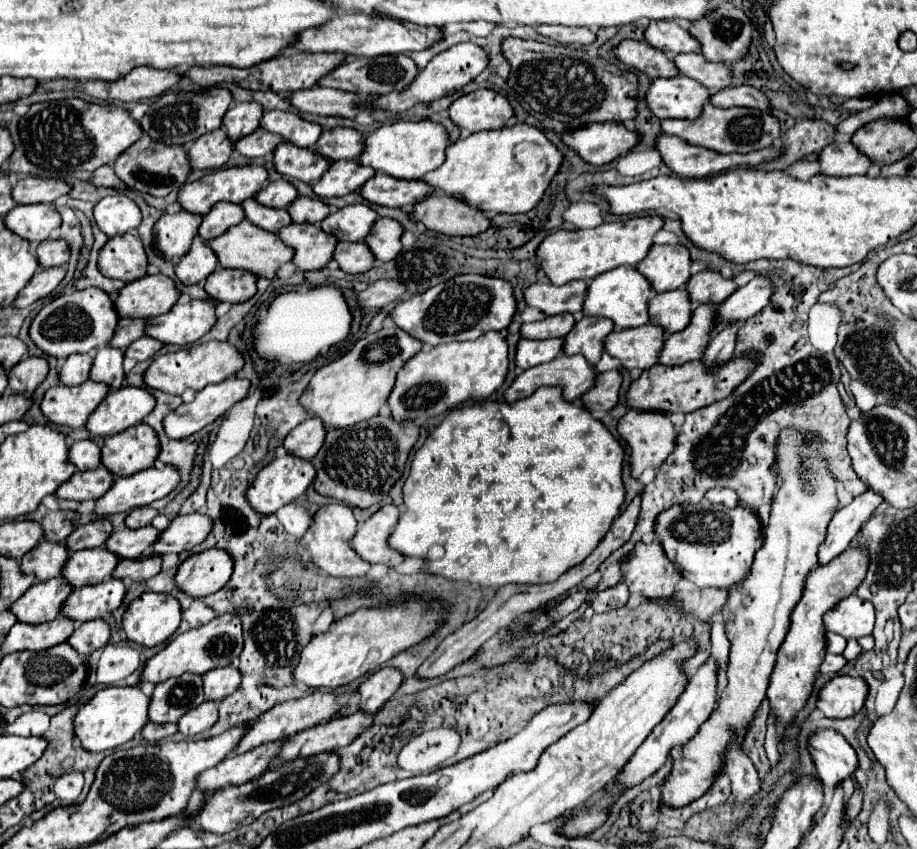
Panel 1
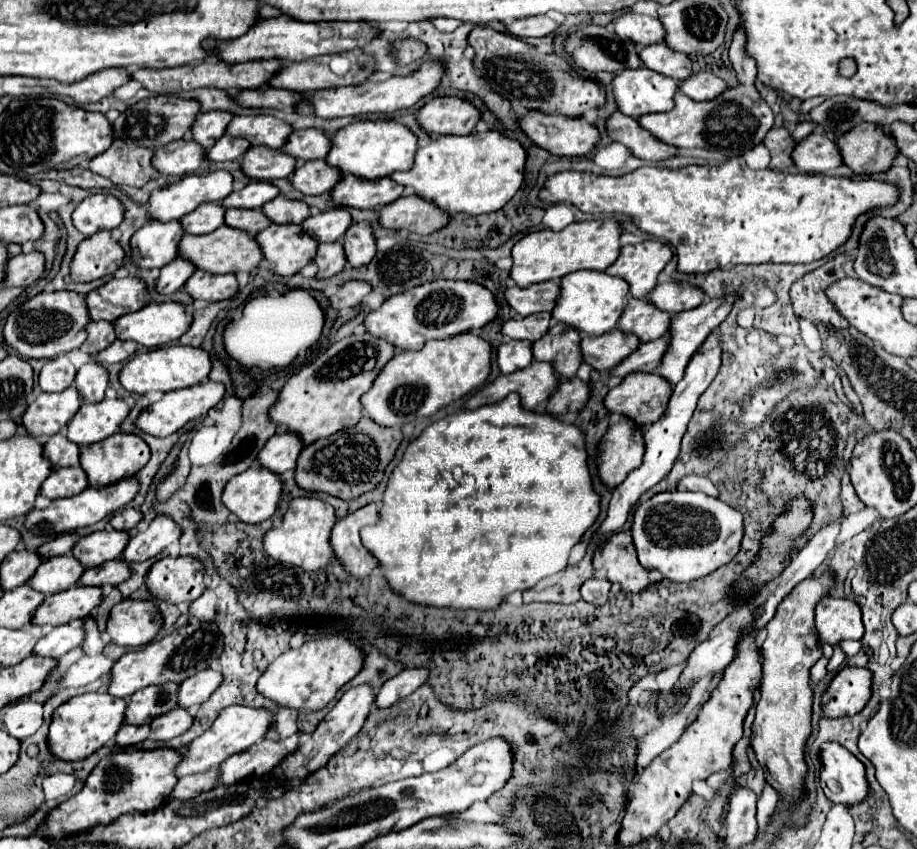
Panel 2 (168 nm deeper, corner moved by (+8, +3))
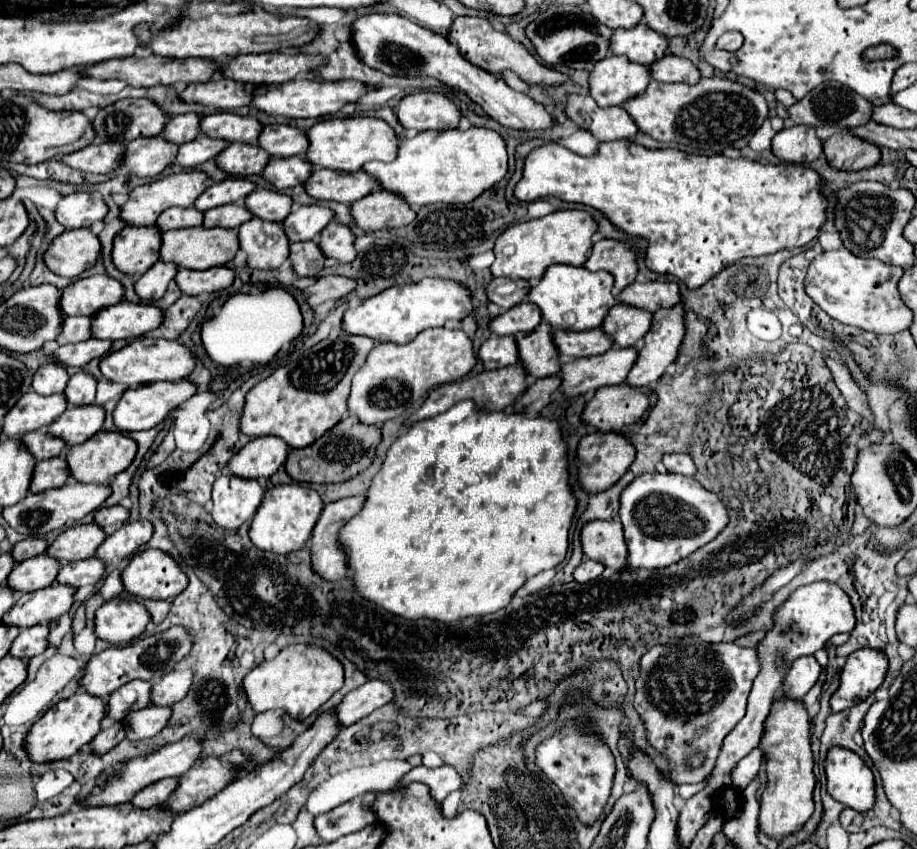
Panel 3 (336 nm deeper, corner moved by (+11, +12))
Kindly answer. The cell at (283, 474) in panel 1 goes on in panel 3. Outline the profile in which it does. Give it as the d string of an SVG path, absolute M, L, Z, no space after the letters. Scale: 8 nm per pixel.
M221 474L215 484L213 484L213 504L211 504L211 516L215 520L215 524L219 524L221 528L239 528L243 522L249 522L253 518L253 514L257 512L257 506L261 504L265 490L259 486L257 480L245 480L245 478L237 478L233 474Z

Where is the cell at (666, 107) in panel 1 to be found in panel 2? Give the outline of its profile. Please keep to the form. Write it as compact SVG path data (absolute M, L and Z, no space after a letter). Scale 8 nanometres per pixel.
M646 67L622 71L612 81L620 113L640 119L646 113L672 111L678 83Z

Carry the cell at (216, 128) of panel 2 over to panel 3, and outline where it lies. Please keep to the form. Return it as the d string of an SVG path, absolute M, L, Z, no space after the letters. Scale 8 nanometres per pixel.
M191 112L173 116L165 124L165 128L161 132L161 138L175 144L175 146L181 146L181 144L185 144L185 142L189 142L189 140L193 140L197 136L197 122L199 120L201 118L197 114L191 114Z

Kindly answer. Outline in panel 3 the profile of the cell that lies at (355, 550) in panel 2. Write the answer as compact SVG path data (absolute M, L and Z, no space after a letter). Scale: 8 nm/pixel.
M351 496L323 508L311 534L311 568L325 580L341 580L347 574L345 554L339 548L339 530L363 506L365 496Z

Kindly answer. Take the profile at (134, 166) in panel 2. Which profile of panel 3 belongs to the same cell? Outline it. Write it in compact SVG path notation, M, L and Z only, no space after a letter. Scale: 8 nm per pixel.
M103 142L103 144L89 144L83 150L73 154L65 154L61 162L69 168L79 172L93 172L93 174L111 174L117 170L117 162L121 162L121 146L119 142Z

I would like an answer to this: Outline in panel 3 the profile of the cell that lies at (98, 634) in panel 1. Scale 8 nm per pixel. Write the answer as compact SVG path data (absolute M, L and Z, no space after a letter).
M39 624L33 628L21 628L19 636L11 644L9 654L15 658L33 658L41 654L47 648L47 634L49 634L49 624Z

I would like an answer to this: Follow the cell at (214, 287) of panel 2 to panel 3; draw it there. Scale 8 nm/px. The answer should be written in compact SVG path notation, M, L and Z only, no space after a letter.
M213 266L209 270L179 270L175 276L175 282L179 290L187 296L201 296L219 292L231 286L235 278L235 272L227 266Z

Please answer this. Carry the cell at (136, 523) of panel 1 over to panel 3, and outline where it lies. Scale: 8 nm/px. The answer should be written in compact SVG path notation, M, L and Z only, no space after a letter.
M123 506L99 508L99 510L95 512L95 524L99 524L101 528L103 528L103 526L111 526L111 524L119 526L119 524L127 522L127 518L129 518L129 510L123 508Z

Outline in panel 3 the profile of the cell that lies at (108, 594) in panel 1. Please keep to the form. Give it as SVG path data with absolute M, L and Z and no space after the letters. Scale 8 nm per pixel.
M57 582L37 592L25 592L21 594L21 598L17 598L13 608L3 616L3 622L7 626L17 626L17 628L29 628L35 624L53 622L61 614L69 612L73 604L73 594L75 588L61 586Z

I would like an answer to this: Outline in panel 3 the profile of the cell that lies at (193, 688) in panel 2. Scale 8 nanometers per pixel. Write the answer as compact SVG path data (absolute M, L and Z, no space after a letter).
M173 670L165 674L159 682L151 686L151 704L173 706L189 692L191 680L193 680L193 674L189 674L189 670Z

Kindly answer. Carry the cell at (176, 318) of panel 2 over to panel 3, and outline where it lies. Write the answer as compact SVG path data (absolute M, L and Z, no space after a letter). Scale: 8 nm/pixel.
M121 300L107 310L99 310L91 320L91 336L99 340L123 340L123 338L139 338L149 330L155 330L161 324L161 310L155 304L131 304Z

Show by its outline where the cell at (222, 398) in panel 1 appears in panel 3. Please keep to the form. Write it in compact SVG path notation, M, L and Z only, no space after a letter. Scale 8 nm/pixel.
M189 380L181 382L153 382L153 384L143 384L137 388L127 388L117 402L113 410L113 422L121 432L131 432L131 430L147 430L157 426L167 418L167 414L173 410L173 406L179 406L181 402L189 400L195 394L195 384Z

